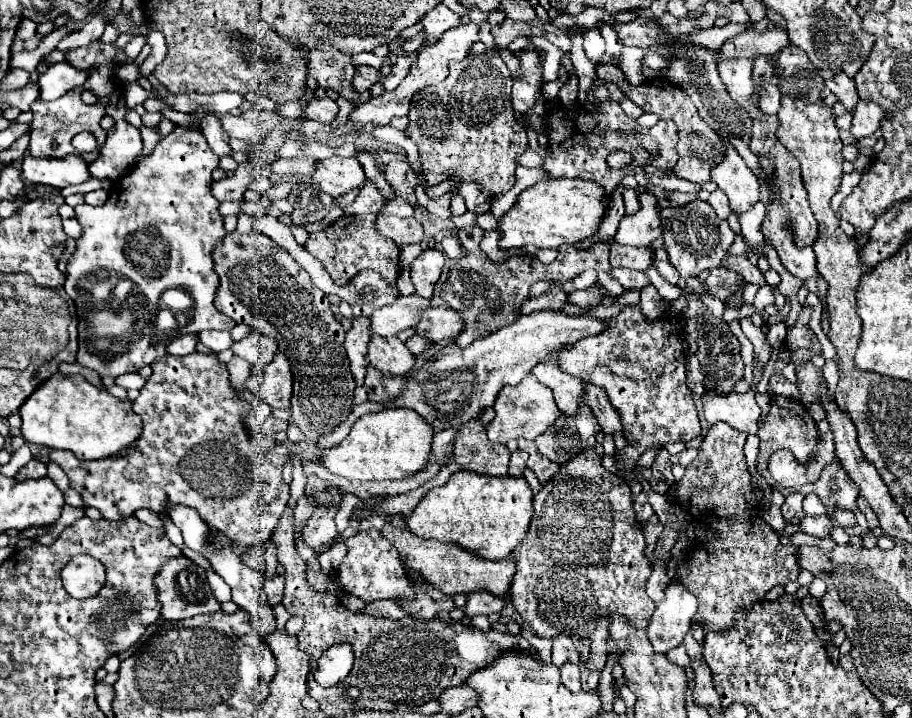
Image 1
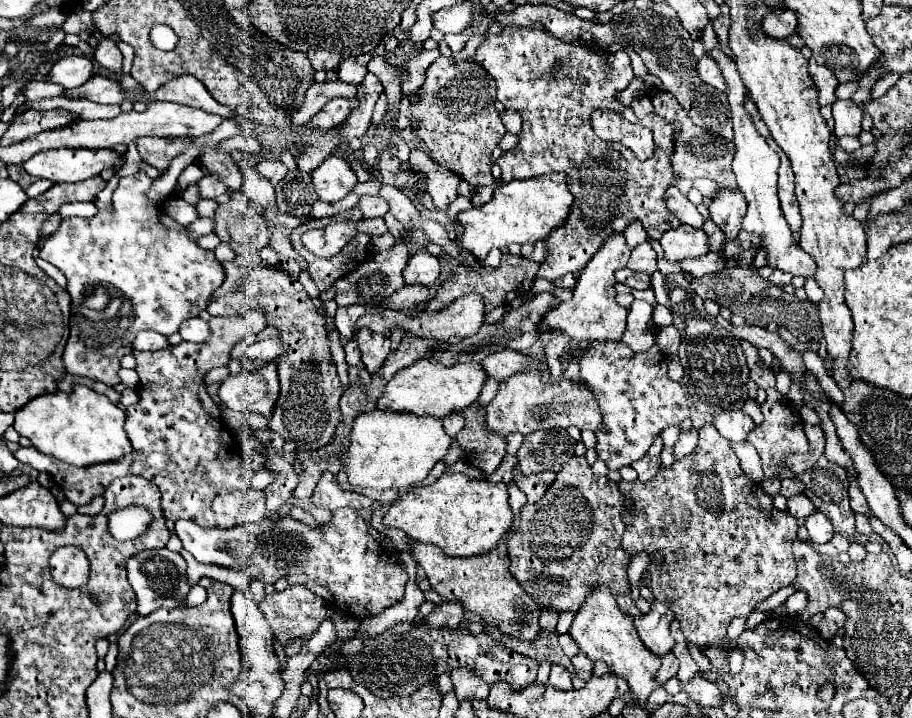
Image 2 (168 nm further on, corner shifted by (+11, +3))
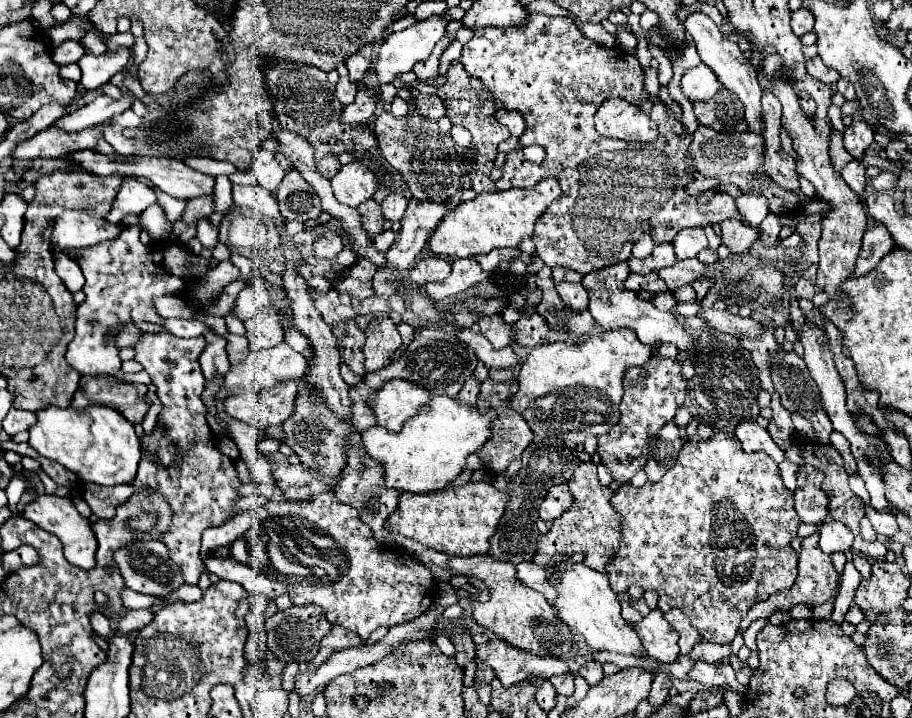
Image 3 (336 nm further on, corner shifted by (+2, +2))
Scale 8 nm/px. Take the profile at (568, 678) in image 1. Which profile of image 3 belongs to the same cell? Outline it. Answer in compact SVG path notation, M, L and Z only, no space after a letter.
M565 674L565 676L553 676L549 682L555 686L557 694L561 694L561 696L573 696L575 686L573 686L573 676L571 676L571 674Z

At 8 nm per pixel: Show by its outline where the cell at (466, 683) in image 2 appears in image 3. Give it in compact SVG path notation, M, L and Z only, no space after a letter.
M489 640L477 646L475 662L489 664L503 686L513 686L515 682L529 678L551 678L555 674L571 674L569 666L561 658L541 658L525 650L513 648L503 640Z

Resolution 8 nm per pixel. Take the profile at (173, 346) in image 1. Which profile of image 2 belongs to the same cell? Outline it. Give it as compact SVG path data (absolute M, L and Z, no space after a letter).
M140 331L138 337L134 339L136 351L160 351L160 349L166 349L168 345L170 345L168 339L154 331Z

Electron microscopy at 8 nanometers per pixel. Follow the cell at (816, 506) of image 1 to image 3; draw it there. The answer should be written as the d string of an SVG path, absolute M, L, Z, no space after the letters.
M799 486L795 490L795 512L805 524L819 526L827 518L827 494L819 486Z

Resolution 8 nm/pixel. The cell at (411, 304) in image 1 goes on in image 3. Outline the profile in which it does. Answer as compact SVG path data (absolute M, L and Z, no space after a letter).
M461 258L461 260L453 262L453 270L451 270L449 278L445 278L441 282L425 284L425 292L433 300L445 300L445 298L465 292L467 288L487 280L489 276L491 276L491 272L485 272L475 258Z

